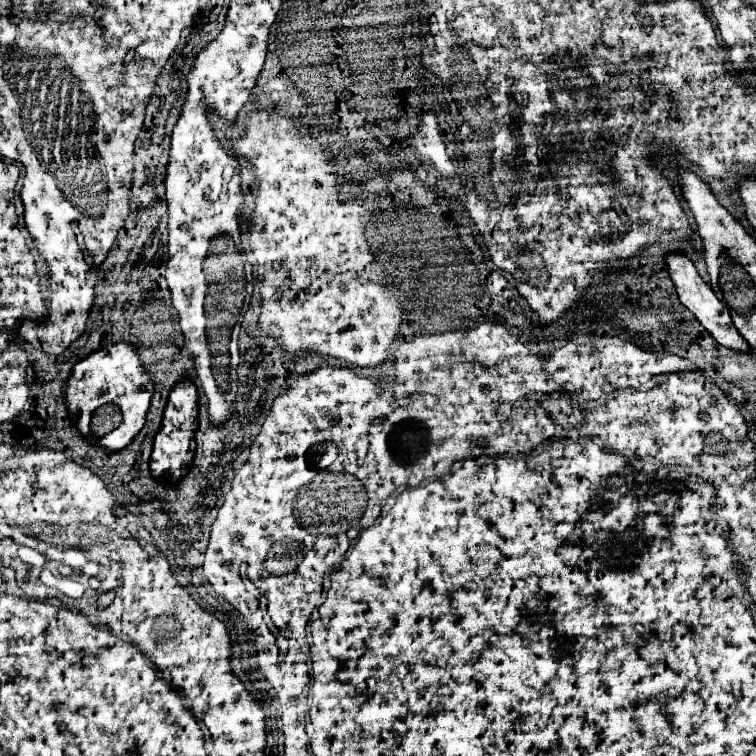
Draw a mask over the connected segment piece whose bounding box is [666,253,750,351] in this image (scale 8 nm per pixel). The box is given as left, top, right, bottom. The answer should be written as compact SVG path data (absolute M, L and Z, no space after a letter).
M668 253L666 255L666 267L668 267L668 273L674 281L674 287L678 291L678 297L682 301L684 307L688 307L694 317L704 325L704 329L720 343L720 345L726 345L730 349L736 349L736 351L750 351L748 343L740 337L740 333L734 329L734 323L732 323L732 317L730 317L730 309L728 305L724 305L724 301L720 301L716 297L716 293L712 291L712 287L706 285L706 281L700 277L700 273L696 271L694 263L690 261L690 257L686 253Z

